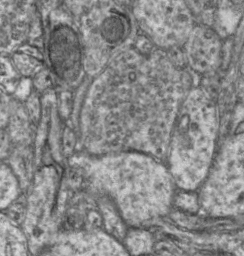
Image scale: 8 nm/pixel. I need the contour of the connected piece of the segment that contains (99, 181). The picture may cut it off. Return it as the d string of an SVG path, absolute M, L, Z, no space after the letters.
M82 149L79 151L75 151L70 157L65 159L65 166L66 164L78 170L78 172L81 174L81 176L83 177L83 188L82 189L85 190L88 193L88 195L94 200L94 206L95 206L95 199L97 197L101 195L108 196L115 203L120 216L122 217L123 221L126 223L128 228L133 227L133 228L148 229L148 228L157 227L157 225L160 224L160 222L163 222L165 219L167 219L168 214L174 208L173 198L177 192L177 188L175 186L173 177L171 173L169 172L167 164L156 160L154 157L152 157L149 154L145 154L143 152L138 152L138 151L122 151L122 152L110 153L110 154L106 154L102 156L93 156Z

